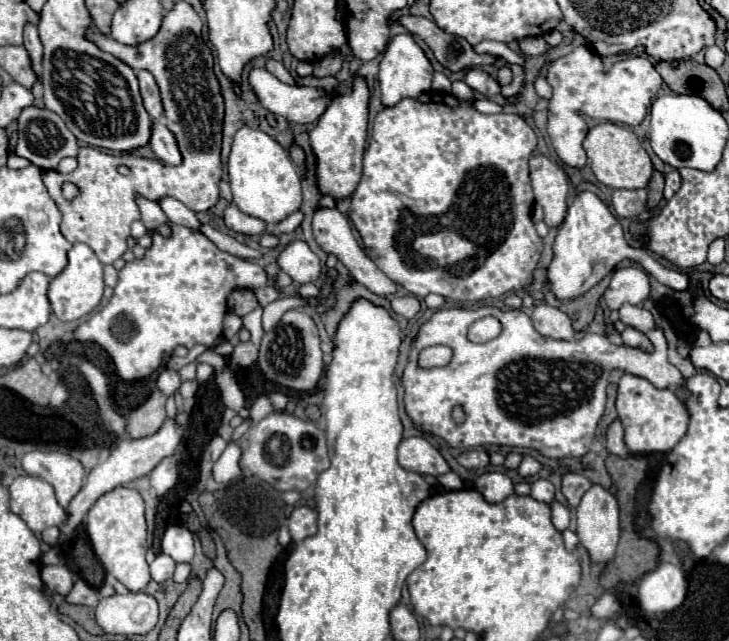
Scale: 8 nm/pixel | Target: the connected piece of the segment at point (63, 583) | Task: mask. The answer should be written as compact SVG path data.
M43 566L41 568L41 580L43 584L53 592L59 592L59 594L67 594L73 586L73 572L65 566Z

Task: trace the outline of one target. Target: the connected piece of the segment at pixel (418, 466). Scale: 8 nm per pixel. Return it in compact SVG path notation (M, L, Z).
M413 436L413 438L401 440L399 464L417 474L431 474L431 476L423 476L429 484L437 484L437 480L433 476L445 474L449 470L447 462L439 454L439 450L433 444L429 444L423 436Z

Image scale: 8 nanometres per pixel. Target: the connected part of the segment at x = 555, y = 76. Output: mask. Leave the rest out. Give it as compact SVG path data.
M579 46L575 52L553 60L547 70L547 82L553 88L549 110L577 110L585 116L595 116L597 120L613 120L629 126L641 124L663 80L647 58L631 56L631 60L623 62L625 66L615 64L609 72L605 72L601 58L589 46Z

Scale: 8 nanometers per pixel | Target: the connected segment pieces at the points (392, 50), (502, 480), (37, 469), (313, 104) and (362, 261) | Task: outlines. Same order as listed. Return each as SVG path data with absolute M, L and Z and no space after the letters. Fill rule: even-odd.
M397 34L387 44L383 60L379 64L379 84L381 84L381 100L385 106L395 106L401 98L417 98L431 88L433 68L427 60L423 48L415 42L413 34Z
M485 472L477 478L475 490L479 490L483 494L483 498L491 504L503 502L507 496L513 494L513 482L505 472Z
M29 452L23 456L23 470L49 482L63 508L81 490L85 476L79 460L59 452Z
M253 68L249 82L269 112L285 116L297 124L317 122L325 112L325 106L329 106L329 98L335 96L335 92L327 92L323 88L289 86L265 68Z
M335 208L335 210L319 210L315 212L315 218L313 218L313 236L317 240L317 244L321 246L321 250L325 250L327 254L335 254L343 264L345 268L351 272L351 276L355 278L355 282L363 284L367 290L371 290L373 294L379 294L379 296L393 296L397 292L397 286L393 284L393 280L389 280L377 266L373 260L369 260L365 256L365 252L361 250L361 246L357 244L355 236L353 236L353 230L347 222L347 218Z

